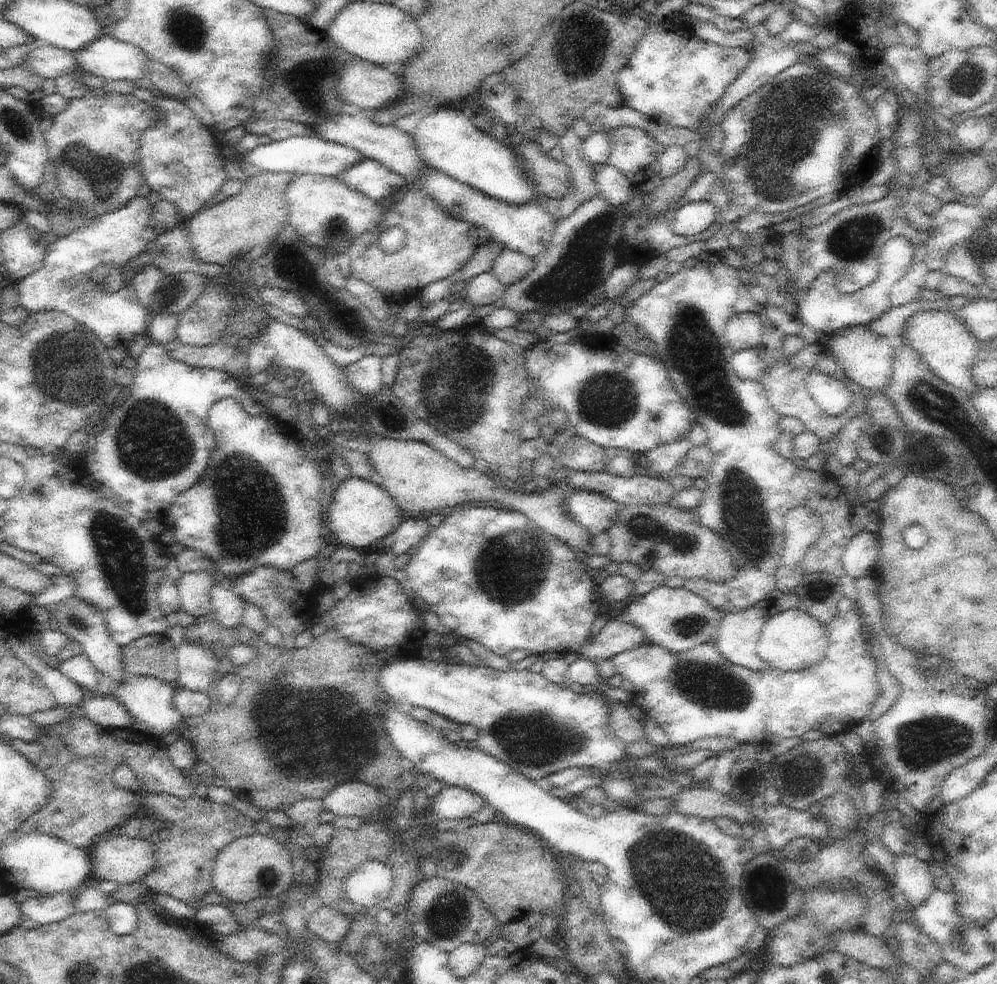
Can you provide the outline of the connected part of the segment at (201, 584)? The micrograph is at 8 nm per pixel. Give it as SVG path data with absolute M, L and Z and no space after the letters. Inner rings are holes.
M205 570L195 572L183 572L181 580L177 584L181 610L189 616L201 618L205 614L211 614L211 594L213 594L213 580L211 574Z

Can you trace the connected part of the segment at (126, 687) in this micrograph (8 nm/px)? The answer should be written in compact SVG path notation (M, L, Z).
M125 674L115 696L119 698L121 706L129 712L129 716L135 722L145 724L147 726L147 734L159 740L159 738L171 734L171 732L181 732L183 730L183 718L175 710L175 694L177 694L177 686L175 684L167 684L167 682L151 678L151 676L147 678L147 676Z

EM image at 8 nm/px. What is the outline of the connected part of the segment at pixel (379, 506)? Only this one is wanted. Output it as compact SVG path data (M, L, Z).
M349 476L333 494L331 506L325 512L327 526L331 534L337 538L337 544L351 550L365 550L379 538L395 534L397 526L403 522L403 514L393 502L393 498L379 486L371 484L369 480L361 480Z

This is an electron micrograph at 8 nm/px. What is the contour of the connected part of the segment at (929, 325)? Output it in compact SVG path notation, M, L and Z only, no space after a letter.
M925 310L917 312L907 320L907 326L903 328L903 340L921 356L925 366L945 384L963 390L969 398L977 392L977 386L971 378L971 368L977 358L977 350L981 342L973 338L967 324L953 312L943 310Z

